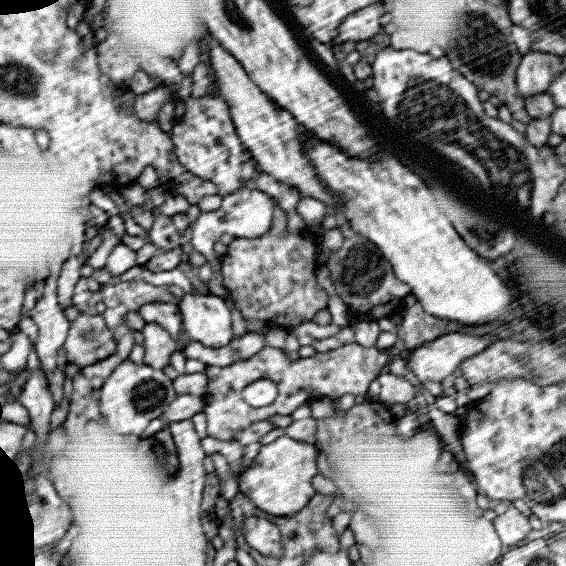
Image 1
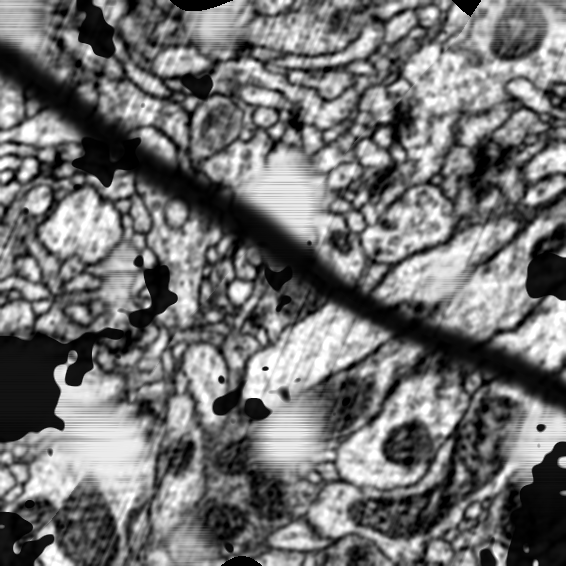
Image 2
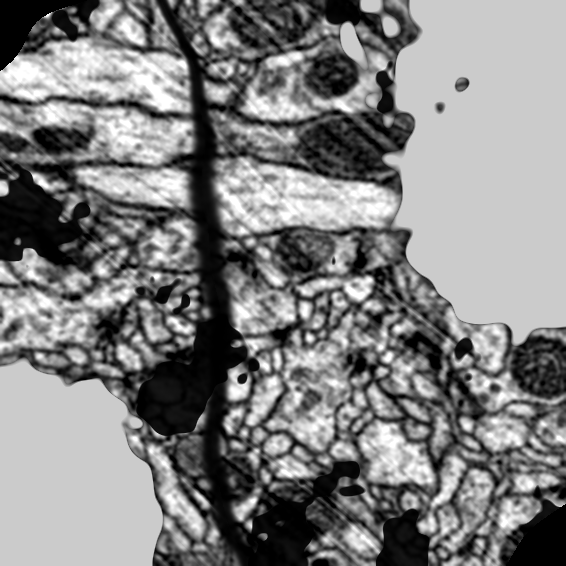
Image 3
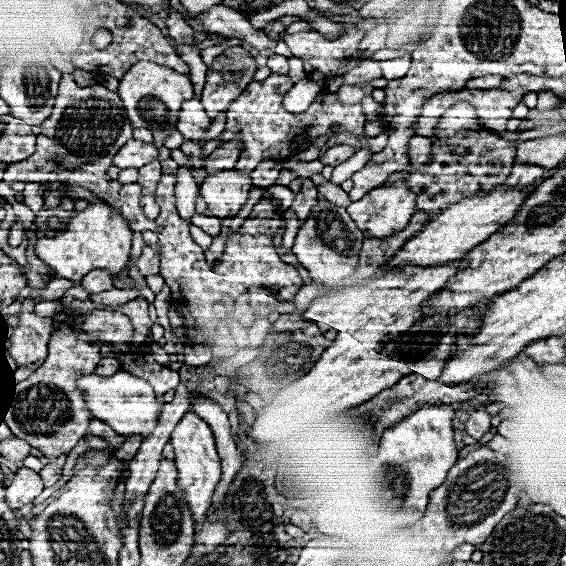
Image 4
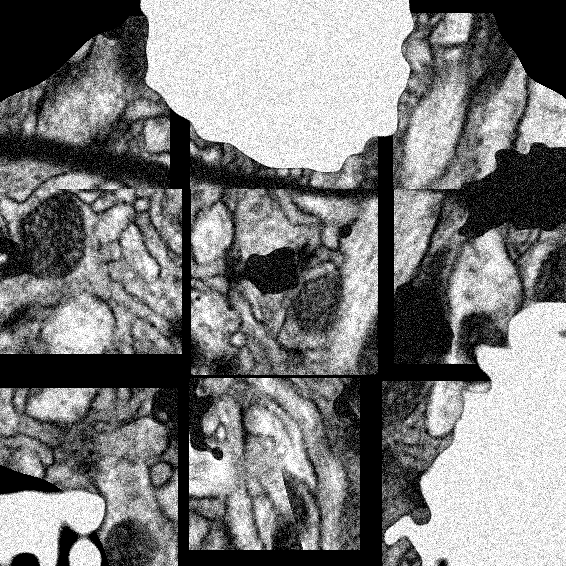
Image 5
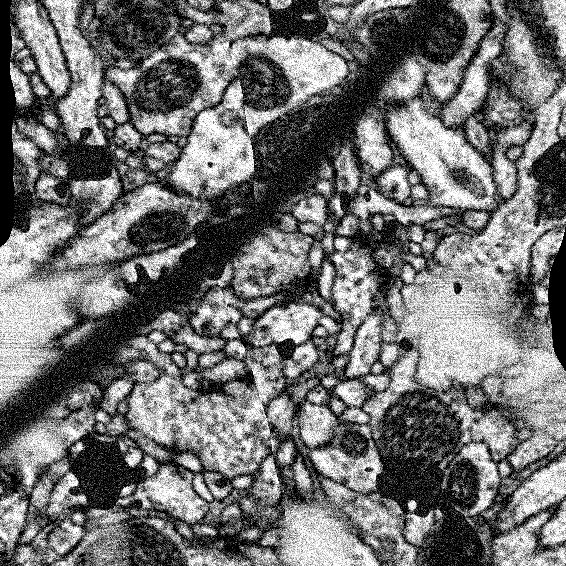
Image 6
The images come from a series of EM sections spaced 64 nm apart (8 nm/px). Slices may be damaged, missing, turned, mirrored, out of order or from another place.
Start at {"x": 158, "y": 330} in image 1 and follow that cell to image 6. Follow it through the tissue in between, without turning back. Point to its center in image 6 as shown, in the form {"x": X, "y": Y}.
{"x": 315, "y": 422}

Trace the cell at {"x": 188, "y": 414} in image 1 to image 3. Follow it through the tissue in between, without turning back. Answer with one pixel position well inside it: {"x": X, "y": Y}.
{"x": 278, "y": 443}

